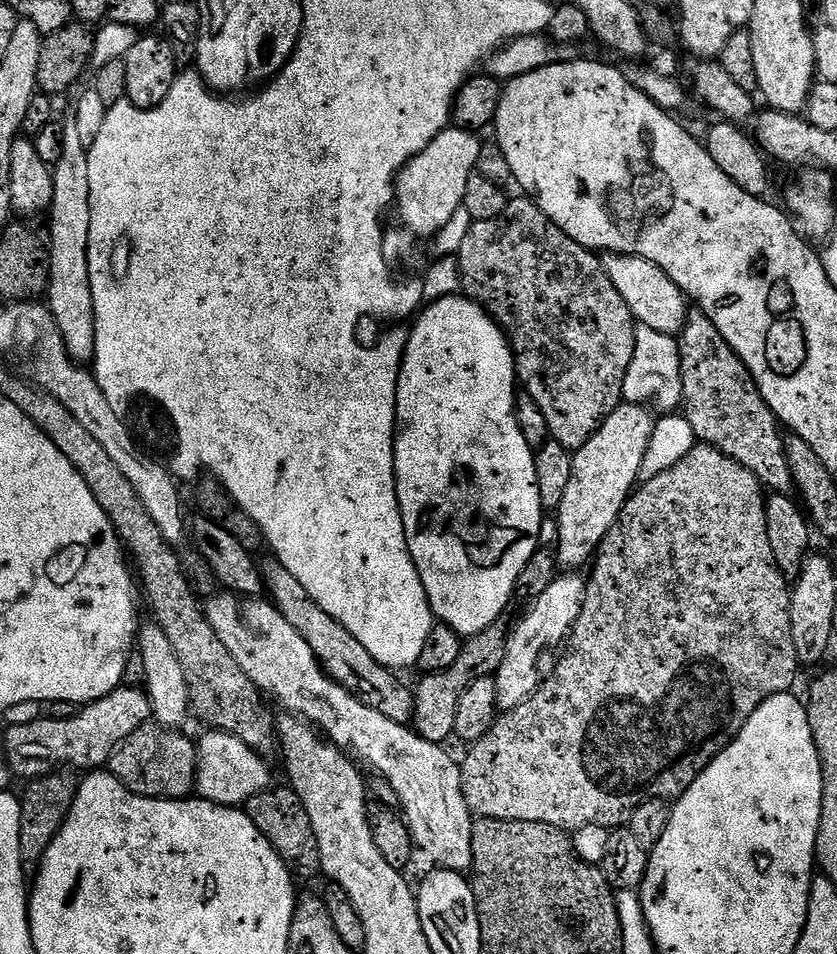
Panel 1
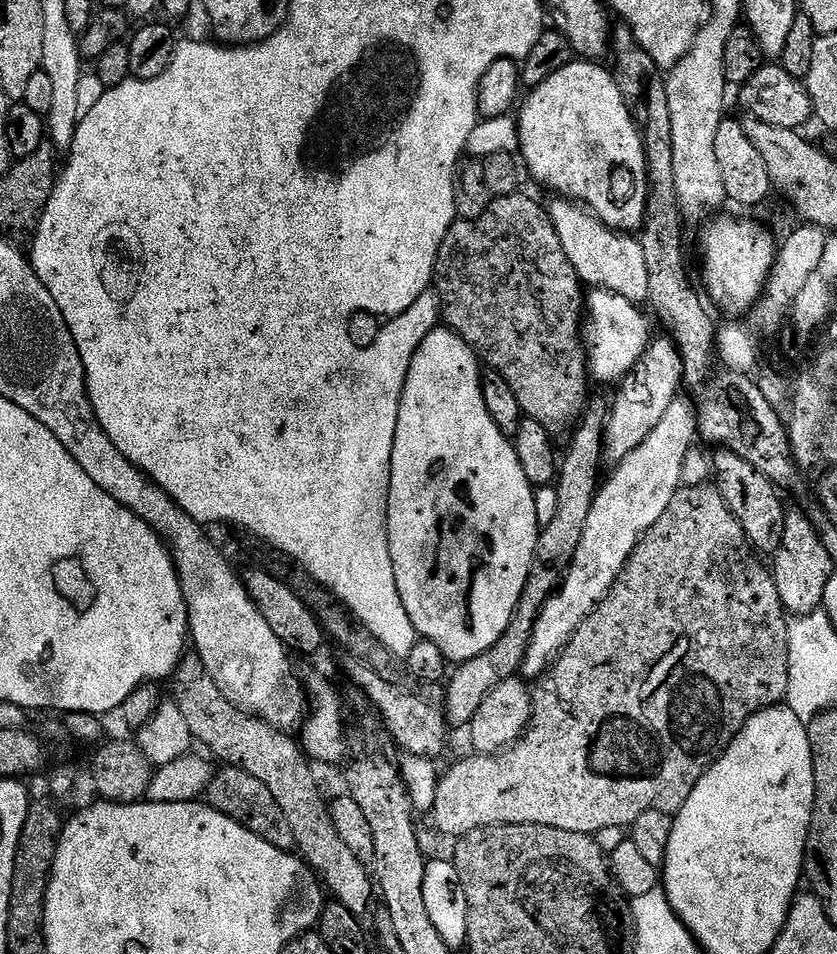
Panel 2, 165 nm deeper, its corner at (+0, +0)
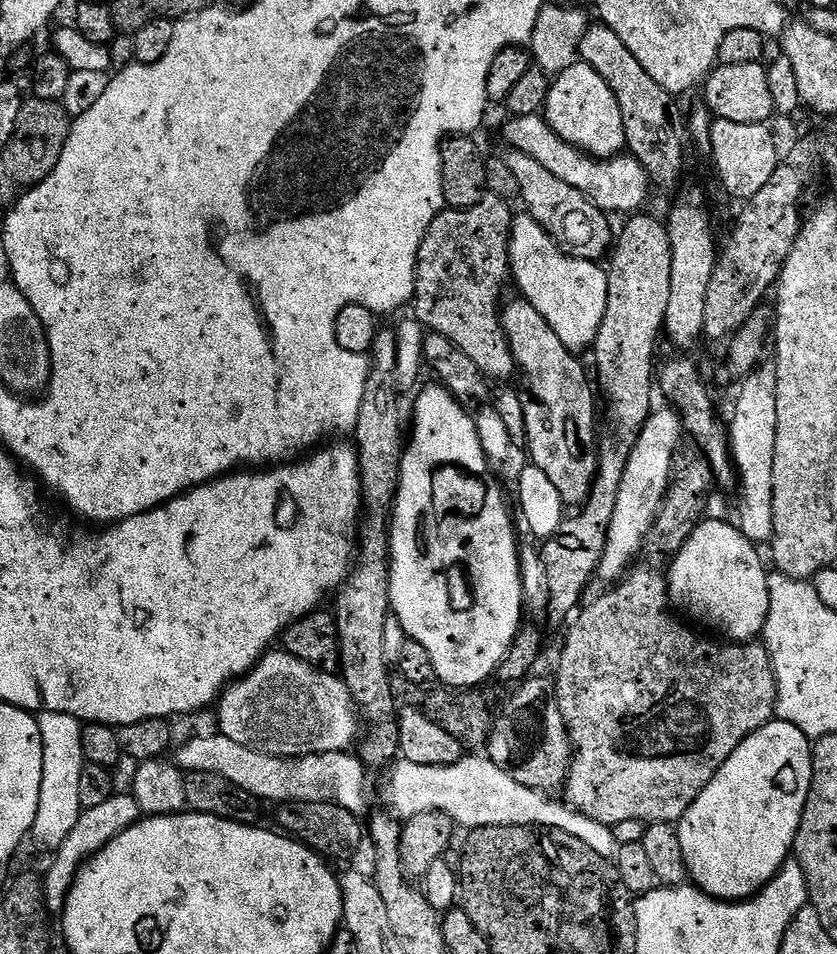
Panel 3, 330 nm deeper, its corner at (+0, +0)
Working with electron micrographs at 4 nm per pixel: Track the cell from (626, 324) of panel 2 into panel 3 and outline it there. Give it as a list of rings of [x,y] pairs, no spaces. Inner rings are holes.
[[[530,214],[517,215],[512,225],[512,241],[508,243],[510,276],[520,287],[519,295],[550,322],[550,330],[562,338],[573,352],[591,349],[604,321],[608,305],[608,273],[599,263],[576,260],[557,244],[555,238]]]

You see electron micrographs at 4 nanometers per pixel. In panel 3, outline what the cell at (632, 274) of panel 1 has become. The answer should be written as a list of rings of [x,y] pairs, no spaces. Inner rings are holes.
[[[509,151],[506,156],[510,170],[518,178],[520,200],[527,211],[544,229],[553,236],[568,253],[576,260],[591,260],[600,262],[609,255],[614,244],[614,228],[608,225],[609,217],[598,205],[593,204],[588,197],[583,196],[574,186],[566,186],[562,178],[554,178],[542,162],[536,162],[521,152]]]

